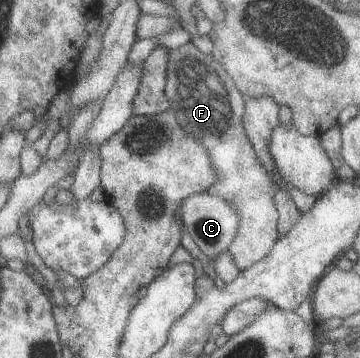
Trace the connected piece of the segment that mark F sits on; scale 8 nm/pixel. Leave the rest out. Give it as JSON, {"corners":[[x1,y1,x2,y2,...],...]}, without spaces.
{"corners":[[191,42,168,48,167,54,164,95,170,104,169,110,174,112,179,126,203,145,216,170,216,181,205,192,230,202,237,211,236,235,225,252,229,253,237,270,243,270,259,262,278,238,278,212,273,204,278,187,256,159,242,123,245,98,237,92,223,67]]}

